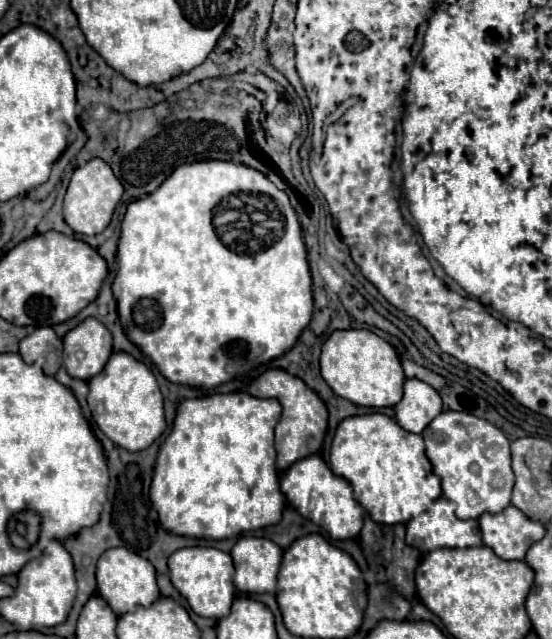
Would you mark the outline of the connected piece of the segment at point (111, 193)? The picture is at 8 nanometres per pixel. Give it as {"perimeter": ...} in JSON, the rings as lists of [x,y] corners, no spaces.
{"perimeter":[[[92,159],[86,165],[78,167],[68,183],[68,191],[64,197],[64,221],[74,233],[84,233],[84,235],[96,235],[102,233],[112,219],[112,213],[122,197],[124,189],[108,163],[102,159]]]}

